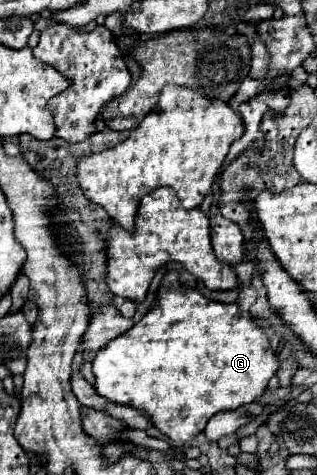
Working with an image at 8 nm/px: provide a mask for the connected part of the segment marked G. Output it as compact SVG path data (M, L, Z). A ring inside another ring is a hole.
M177 272L165 276L159 304L93 360L97 394L141 410L175 442L193 440L211 416L261 398L277 370L279 358L249 312L239 312L237 304L211 302L195 288L181 286Z

